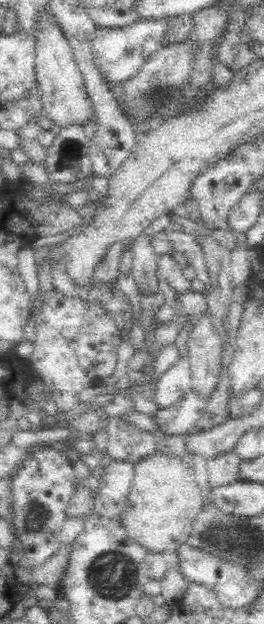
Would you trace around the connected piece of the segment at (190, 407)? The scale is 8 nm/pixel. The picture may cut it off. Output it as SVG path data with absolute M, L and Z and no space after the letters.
M189 391L182 399L173 403L170 407L160 407L158 411L156 411L156 416L154 417L156 431L154 431L154 434L149 433L149 435L152 435L152 438L157 441L160 441L162 439L165 440L165 438L169 436L188 434L197 427L198 420L203 415L203 410L206 405L207 403L204 398L200 398L200 396L196 396L196 394L192 394L192 392Z

